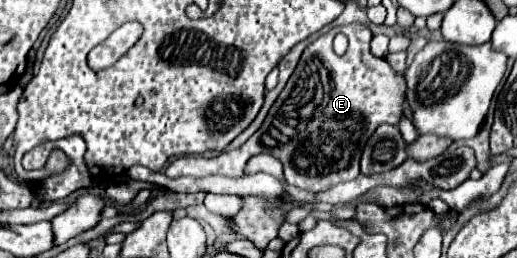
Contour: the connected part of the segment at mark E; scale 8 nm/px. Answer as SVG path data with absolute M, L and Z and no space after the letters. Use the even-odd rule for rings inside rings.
M365 23L329 29L305 47L299 65L269 109L263 125L243 147L219 153L217 157L179 157L165 169L165 175L171 179L185 175L242 176L249 157L269 151L283 163L287 183L299 189L325 191L337 183L355 179L359 175L361 149L373 129L379 123L397 125L403 115L405 79L397 77L383 57L371 53L371 39L371 27ZM337 33L349 37L347 53L341 57L333 51L333 37Z

